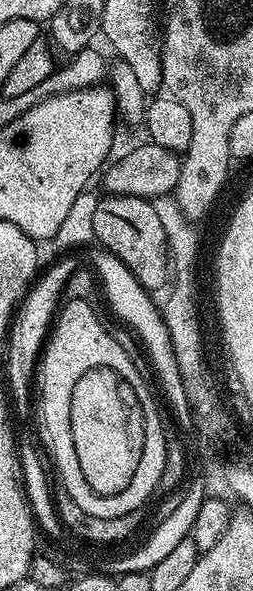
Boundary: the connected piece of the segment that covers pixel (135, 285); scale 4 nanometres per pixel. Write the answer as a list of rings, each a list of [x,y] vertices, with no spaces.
[[[100,246],[90,247],[88,252],[89,262],[101,278],[103,292],[110,308],[119,319],[129,324],[139,334],[176,420],[185,428],[193,426],[195,421],[160,307],[154,304],[150,291],[144,289],[121,260]]]

